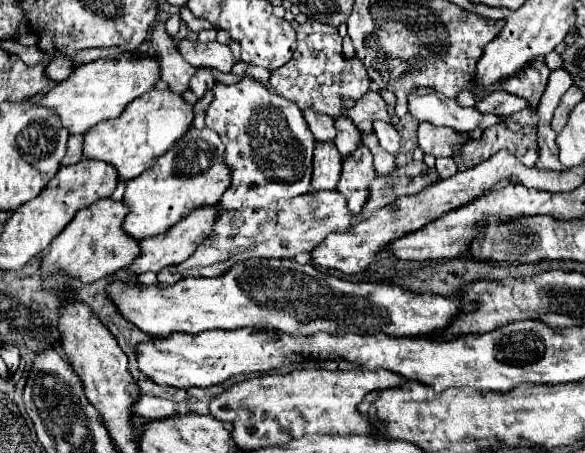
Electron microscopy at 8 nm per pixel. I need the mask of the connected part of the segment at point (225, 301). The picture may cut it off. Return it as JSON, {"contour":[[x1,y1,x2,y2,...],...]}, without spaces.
{"contour":[[250,258,234,264,224,276,216,278,182,278,176,284,154,284,142,286,134,282,112,282,106,286,106,296,116,304,118,312,128,318,136,328,150,336,168,336,172,332,198,334,204,330,236,330,236,328,256,328,272,330,284,334,376,334,384,332,388,336,426,336,444,328,456,312,460,312,460,302,456,298,444,298,436,294,414,294,398,286,372,284,372,282,346,282,336,276,326,276,318,272,312,264,298,264,296,260,270,260,270,258]]}

